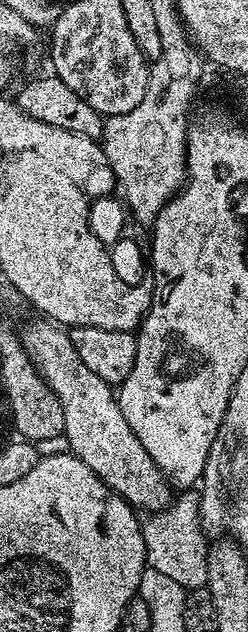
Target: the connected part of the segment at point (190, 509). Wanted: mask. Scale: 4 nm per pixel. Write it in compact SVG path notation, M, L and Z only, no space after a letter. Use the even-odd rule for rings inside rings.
M196 488L184 490L182 495L164 511L152 512L141 523L145 541L147 567L159 571L177 582L186 591L204 587L208 579L208 546L200 517L200 495Z

